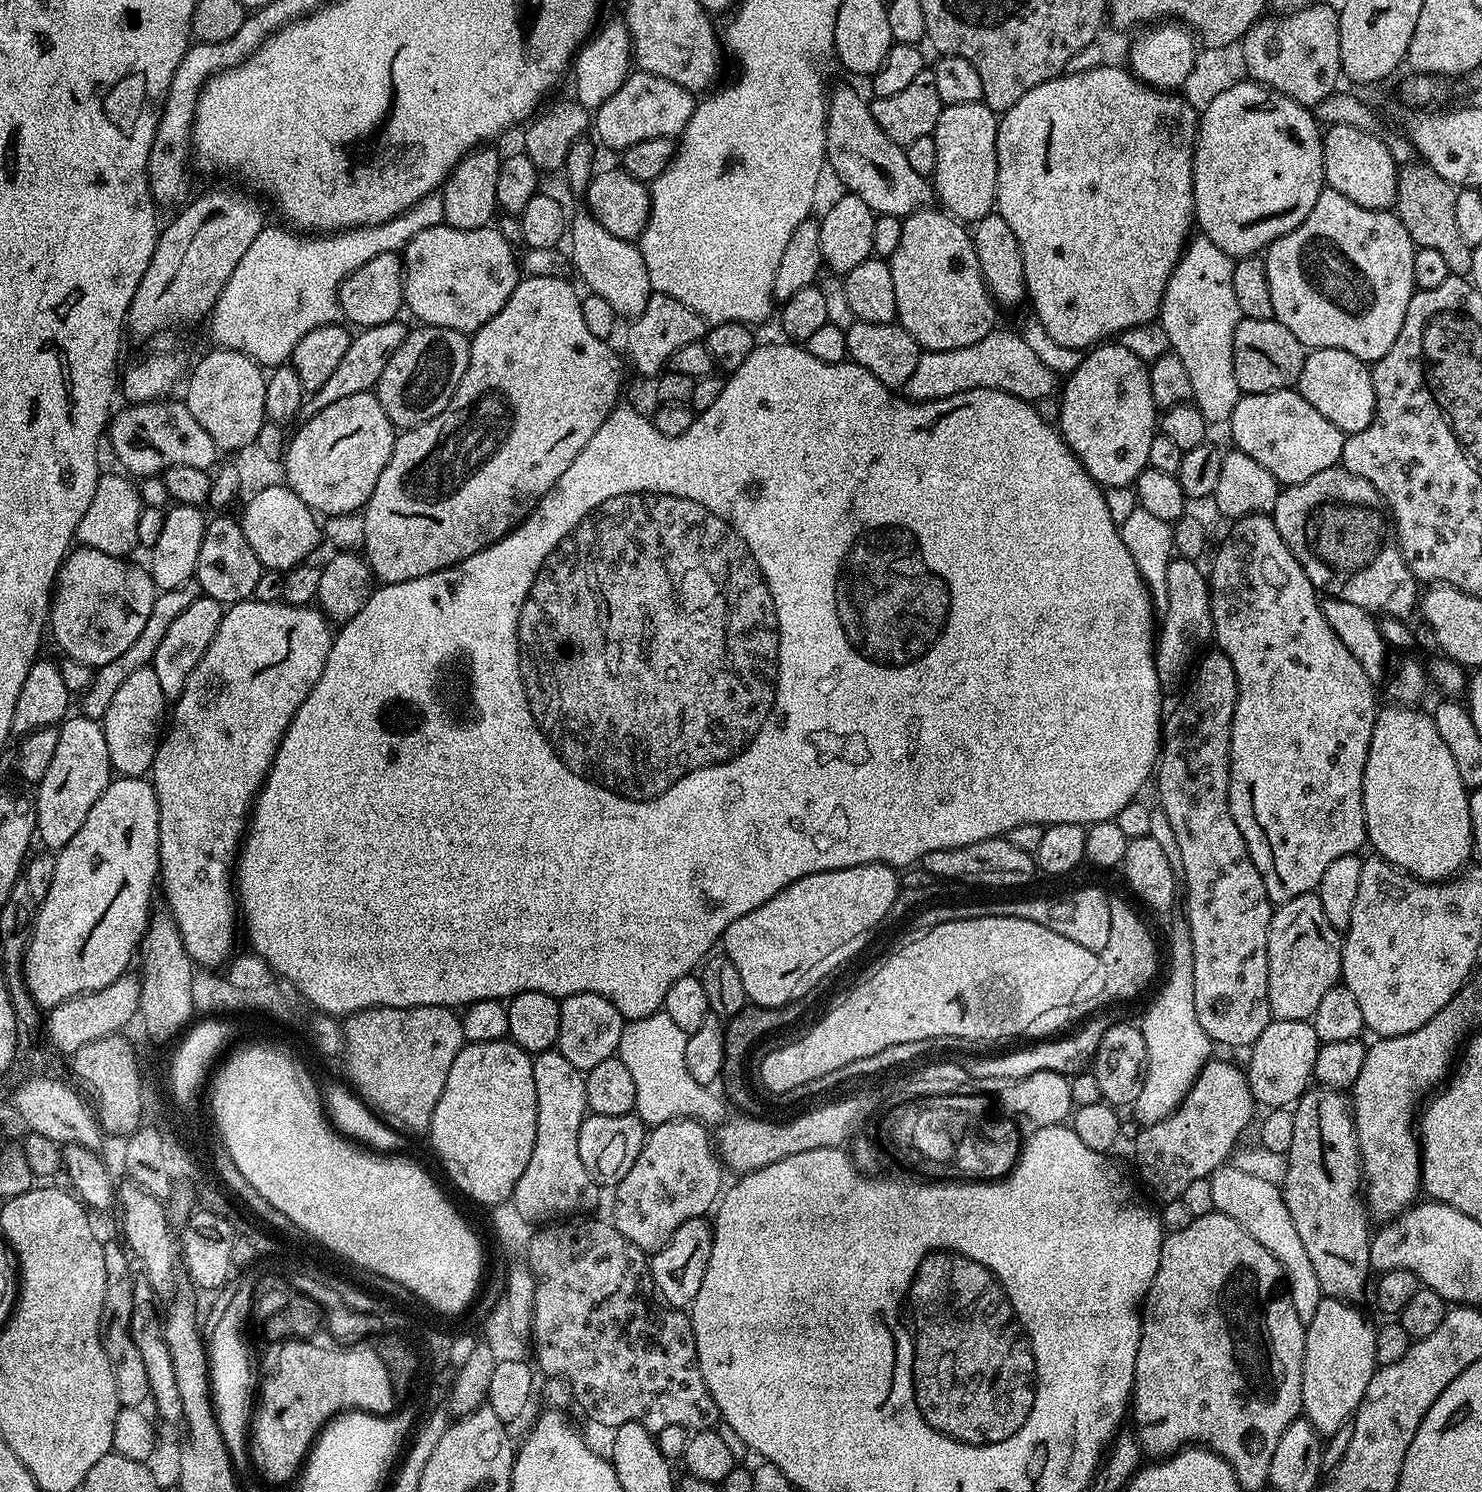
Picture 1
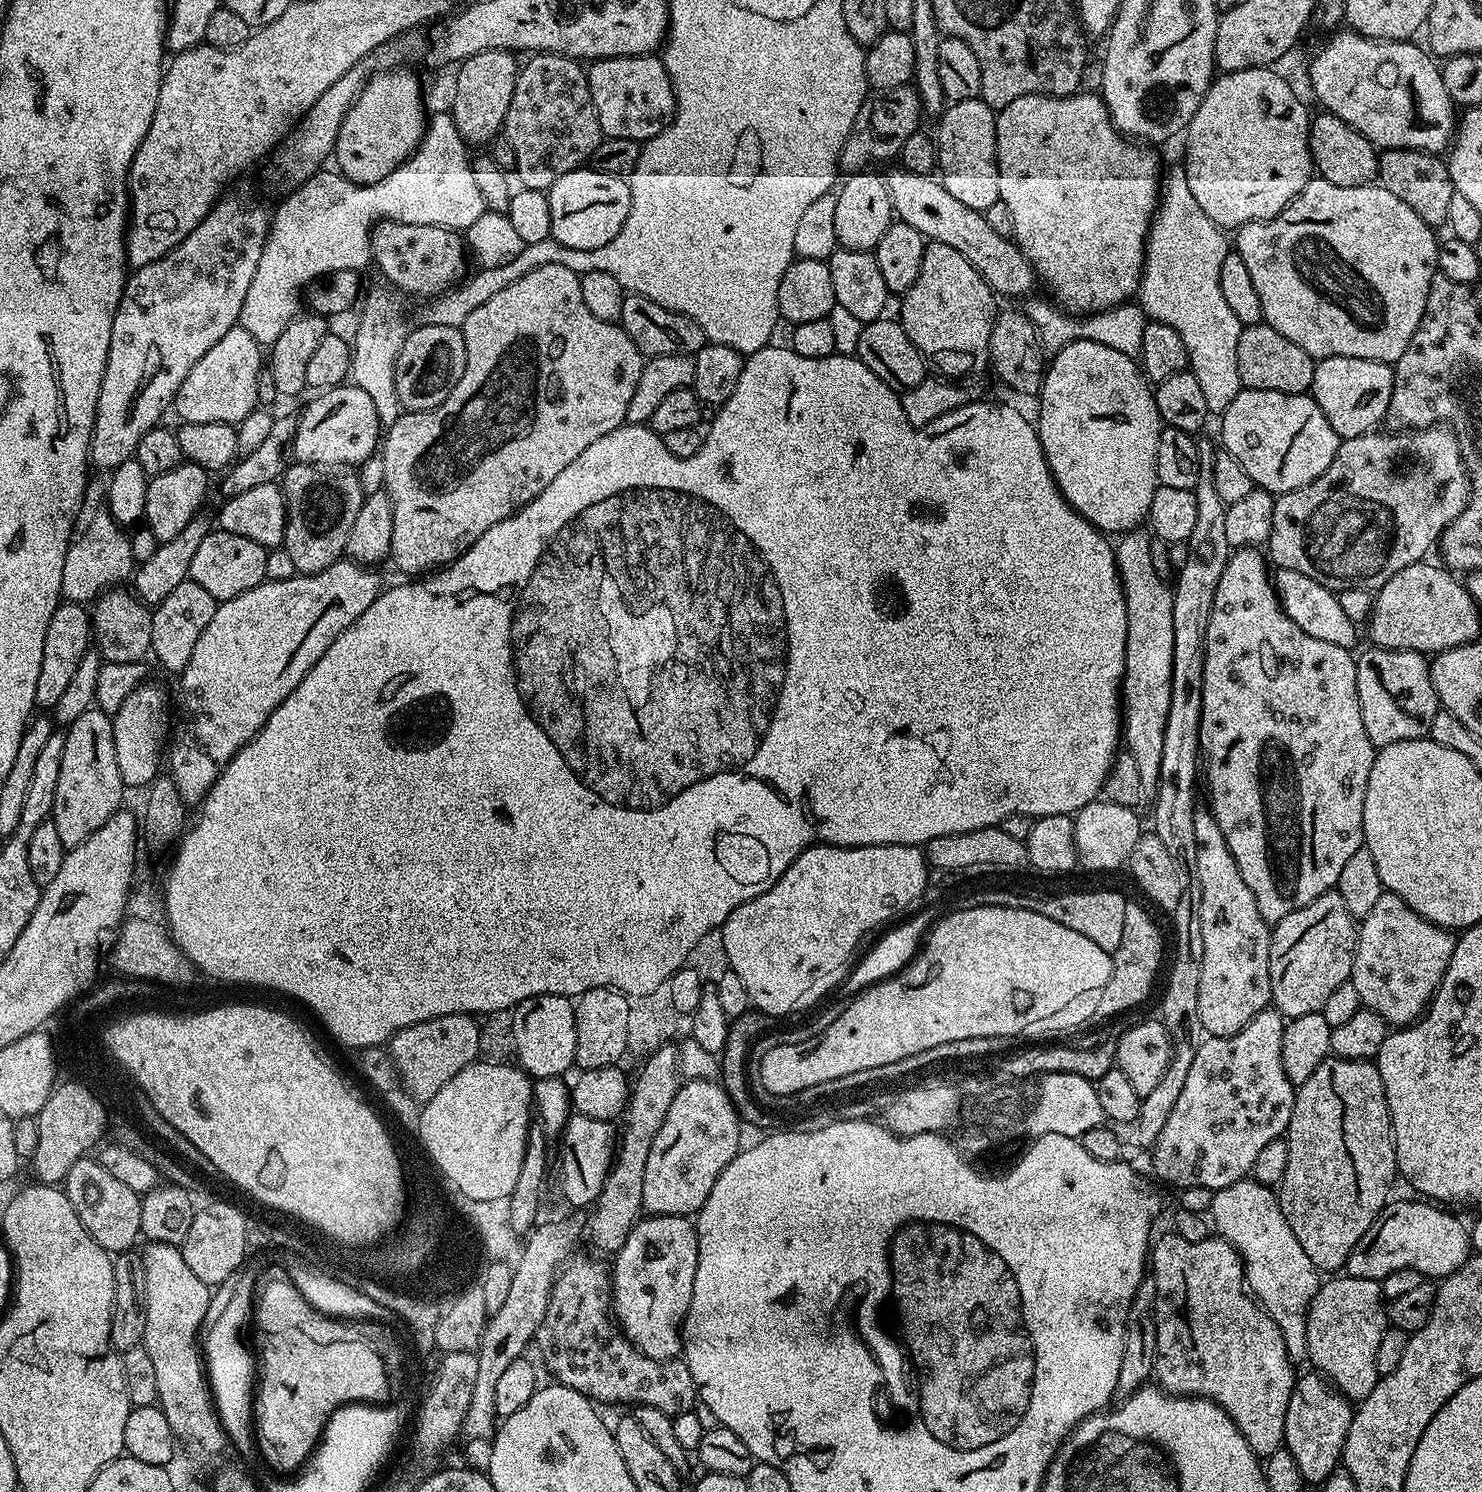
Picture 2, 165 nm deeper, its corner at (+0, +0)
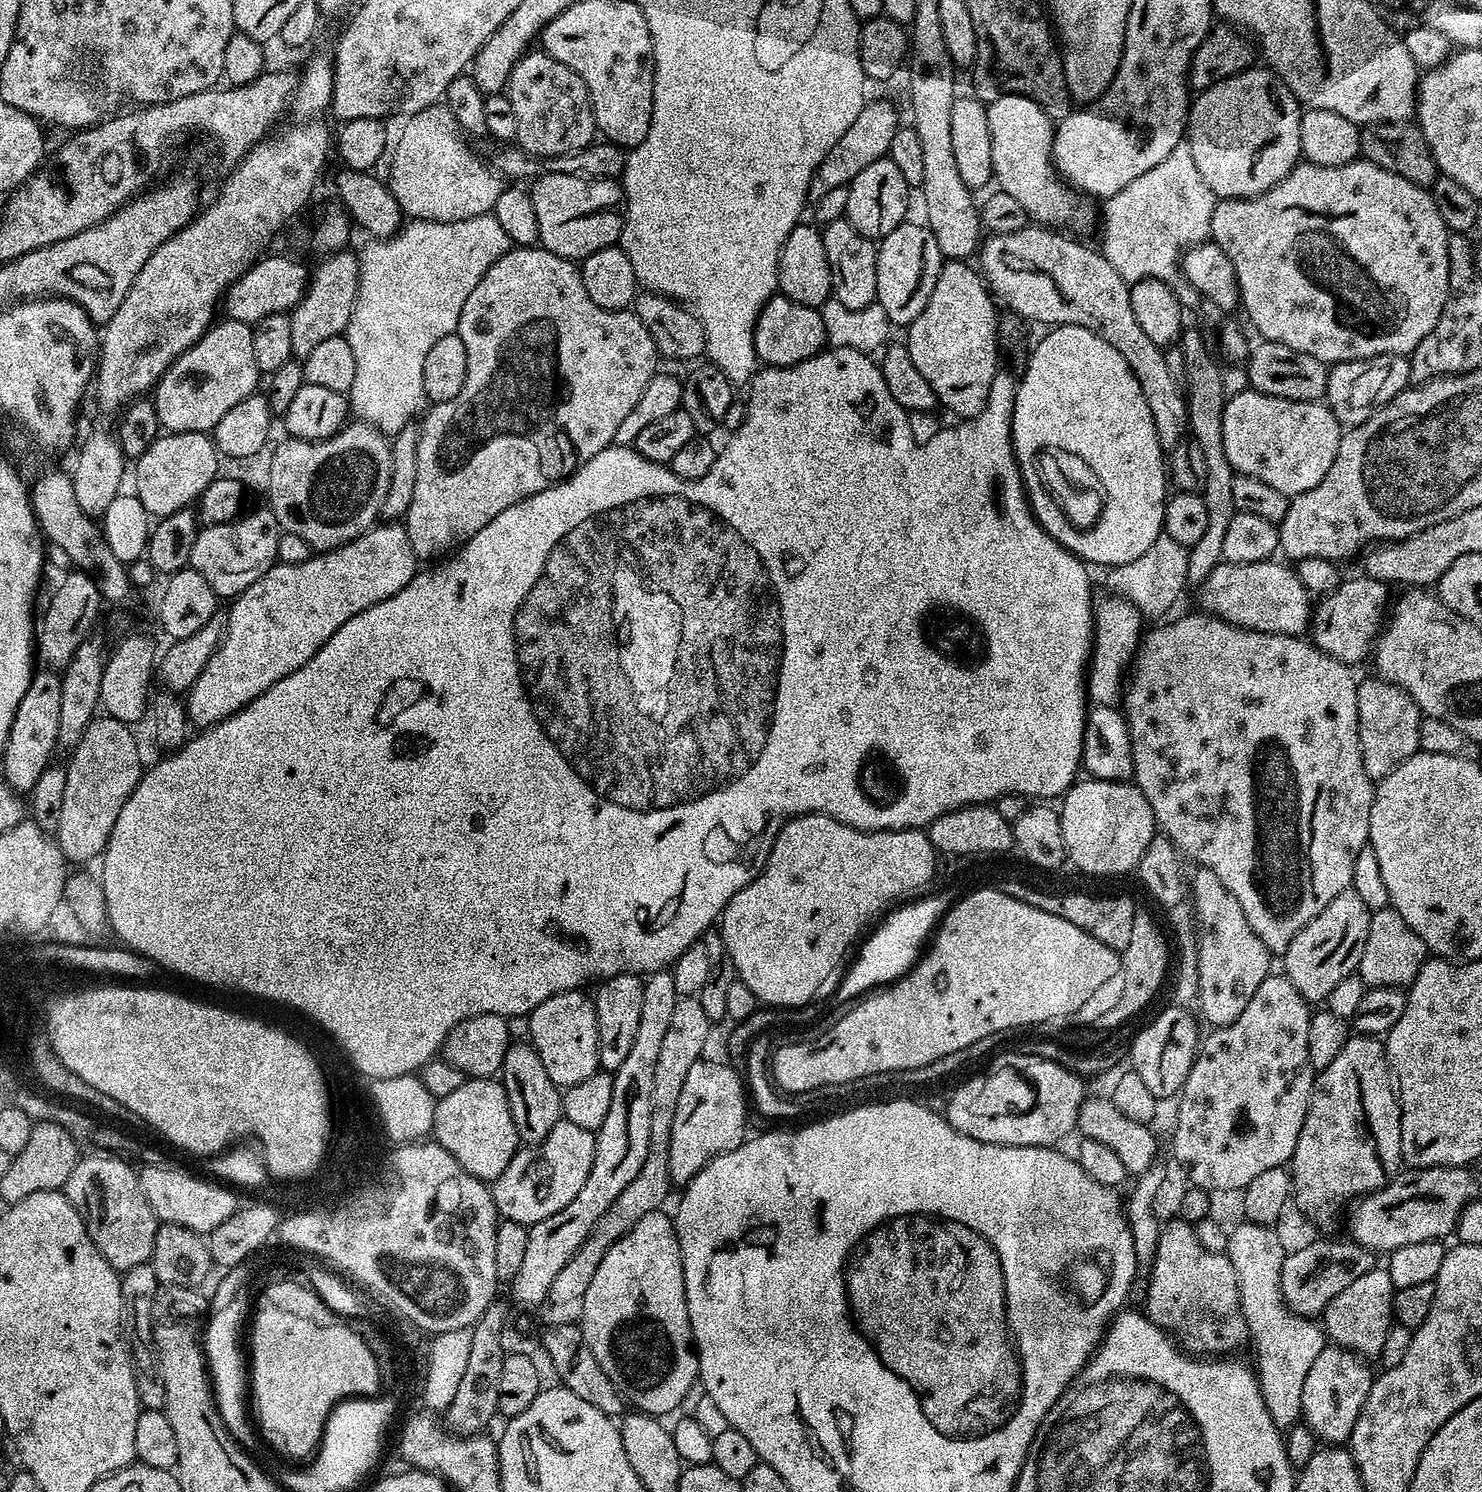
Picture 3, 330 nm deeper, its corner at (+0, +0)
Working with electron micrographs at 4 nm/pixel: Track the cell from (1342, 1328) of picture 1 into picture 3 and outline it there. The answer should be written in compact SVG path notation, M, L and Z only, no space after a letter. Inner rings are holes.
M1375 1266L1362 1277L1355 1279L1326 1306L1322 1313L1324 1335L1335 1347L1347 1348L1361 1358L1379 1357L1382 1342L1393 1326L1392 1298L1394 1289L1390 1274L1383 1267Z

